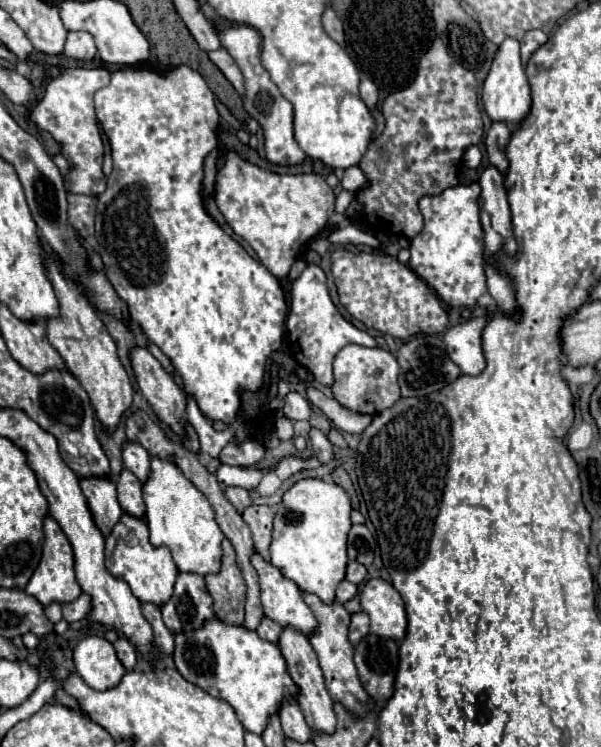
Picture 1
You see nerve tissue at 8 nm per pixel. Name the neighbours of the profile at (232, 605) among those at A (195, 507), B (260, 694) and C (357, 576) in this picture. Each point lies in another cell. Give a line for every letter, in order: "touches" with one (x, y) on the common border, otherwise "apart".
A: touches (217, 572)
B: touches (227, 621)
C: apart

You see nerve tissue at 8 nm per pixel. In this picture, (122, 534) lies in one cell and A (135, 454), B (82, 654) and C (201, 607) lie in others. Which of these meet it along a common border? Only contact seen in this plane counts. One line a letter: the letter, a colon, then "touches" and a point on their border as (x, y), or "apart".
A: apart
B: apart
C: touches (172, 591)

